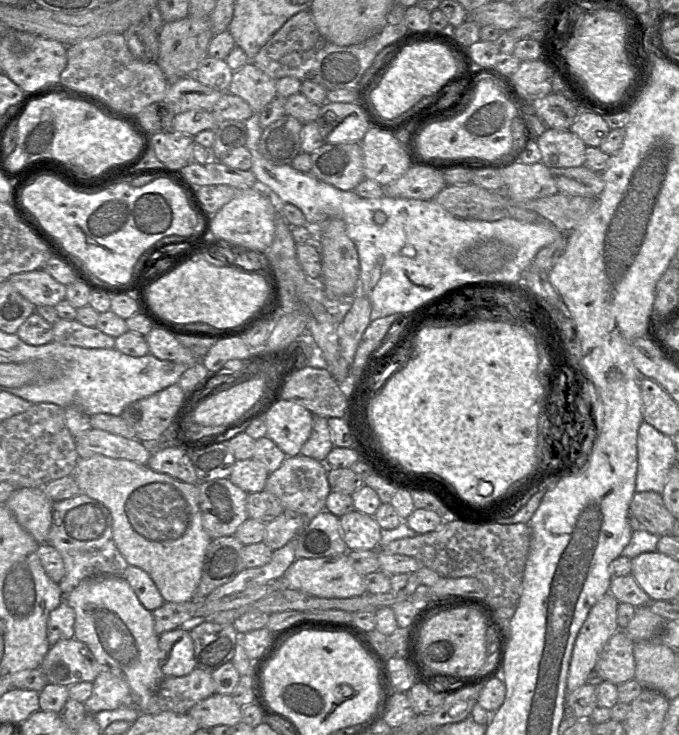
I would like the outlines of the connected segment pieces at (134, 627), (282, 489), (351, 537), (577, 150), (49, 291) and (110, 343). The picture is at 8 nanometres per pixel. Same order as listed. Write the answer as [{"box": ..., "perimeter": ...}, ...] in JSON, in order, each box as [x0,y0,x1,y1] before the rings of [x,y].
[{"box":[65,576,164,714],"perimeter":[[[102,576],[83,580],[65,596],[75,613],[74,638],[87,645],[99,665],[99,673],[92,682],[93,690],[83,704],[87,714],[126,707],[145,713],[158,684],[164,678],[161,670],[163,653],[159,648],[159,635],[154,629],[152,612],[142,606],[130,584],[123,577]]]},{"box":[264,454,331,524],"perimeter":[[[301,454],[288,456],[276,471],[269,474],[264,490],[275,495],[285,510],[302,514],[307,524],[326,508],[326,500],[331,492],[327,473],[328,468],[324,462]]]},{"box":[339,510,382,551],"perimeter":[[[354,510],[339,519],[348,551],[379,549],[382,529],[374,516]]]},{"box":[537,129,587,168],"perimeter":[[[547,129],[537,137],[541,162],[548,168],[580,167],[585,164],[587,145],[570,130]]]},{"box":[6,269,66,306],"perimeter":[[[42,269],[14,274],[6,281],[34,306],[55,306],[66,297],[66,286]]]},{"box":[52,318,115,348],"perimeter":[[[59,318],[52,324],[53,340],[83,348],[114,348],[115,338],[96,327],[88,327],[75,320]]]}]

